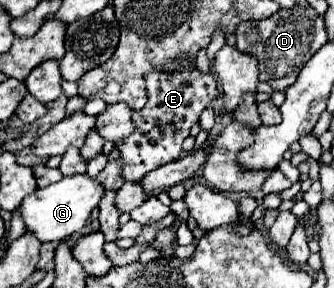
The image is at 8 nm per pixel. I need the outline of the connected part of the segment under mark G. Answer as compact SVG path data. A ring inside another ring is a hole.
M77 173L71 177L65 175L59 183L53 183L45 189L37 189L31 195L27 195L19 211L23 215L27 231L37 233L39 241L63 241L85 227L91 211L99 205L103 195L105 187L99 181L91 179L87 173Z

